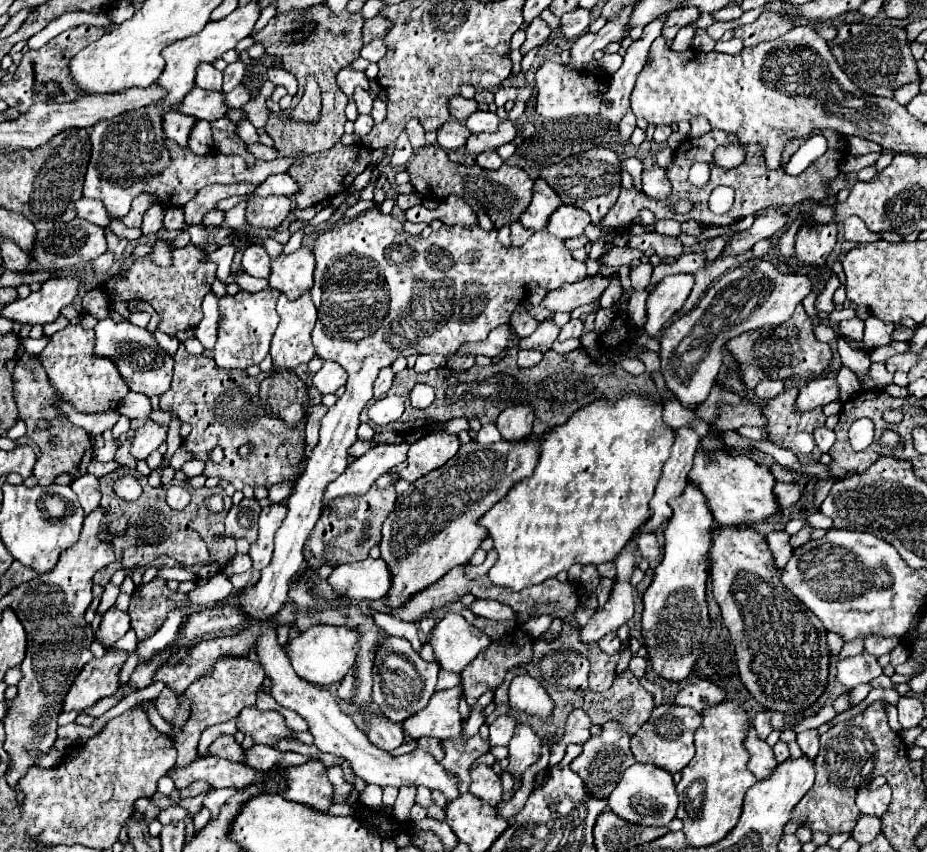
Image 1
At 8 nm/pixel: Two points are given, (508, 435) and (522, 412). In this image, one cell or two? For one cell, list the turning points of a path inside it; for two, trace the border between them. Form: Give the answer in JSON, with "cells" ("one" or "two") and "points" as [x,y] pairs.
{"cells":"one","points":[[515,424]]}

